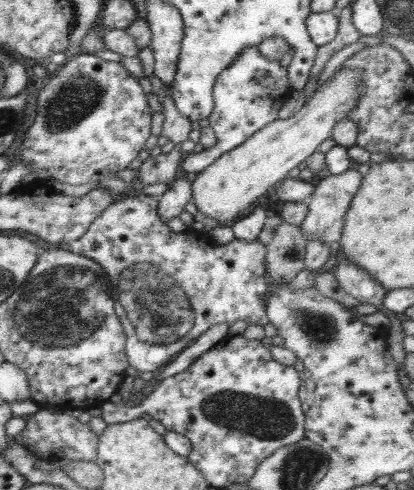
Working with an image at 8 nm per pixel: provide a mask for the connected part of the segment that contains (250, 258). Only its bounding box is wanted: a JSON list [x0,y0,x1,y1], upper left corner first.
[81,195,272,373]

